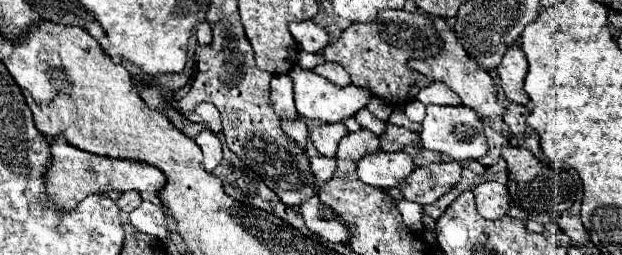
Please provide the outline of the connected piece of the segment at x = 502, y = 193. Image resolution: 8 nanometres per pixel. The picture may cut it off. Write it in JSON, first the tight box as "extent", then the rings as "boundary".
{"extent":[474,182,510,220],"boundary":[[[498,182],[478,184],[474,188],[474,196],[476,196],[478,212],[488,220],[498,220],[510,208],[508,188],[504,184],[498,184]]]}

